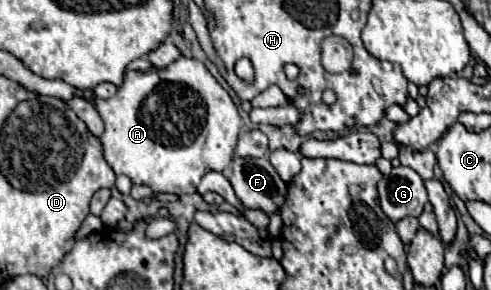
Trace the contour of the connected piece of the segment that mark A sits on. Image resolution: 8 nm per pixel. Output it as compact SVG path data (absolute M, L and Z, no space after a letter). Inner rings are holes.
M178 57L168 67L150 67L148 71L126 71L124 85L110 99L90 95L106 129L100 137L104 145L104 159L116 175L128 175L132 183L150 185L156 193L194 193L202 175L210 169L224 171L234 155L238 133L244 123L234 109L230 95L208 73L202 61Z

